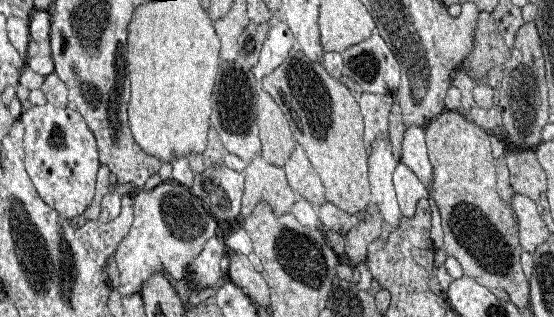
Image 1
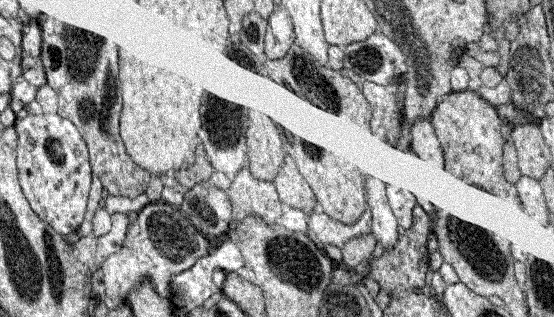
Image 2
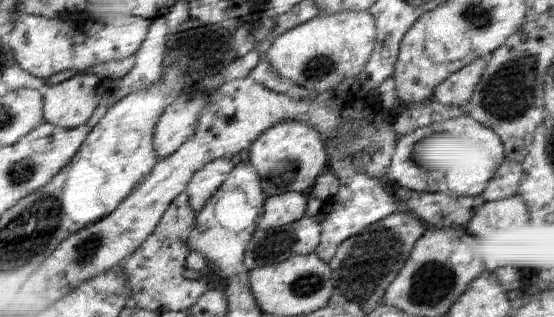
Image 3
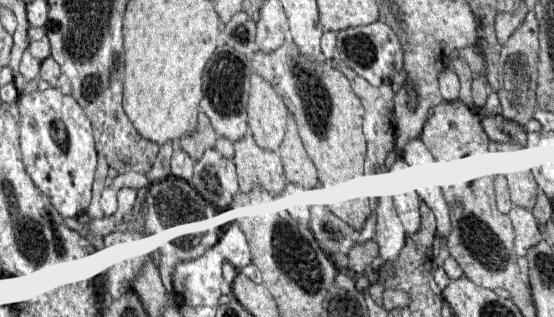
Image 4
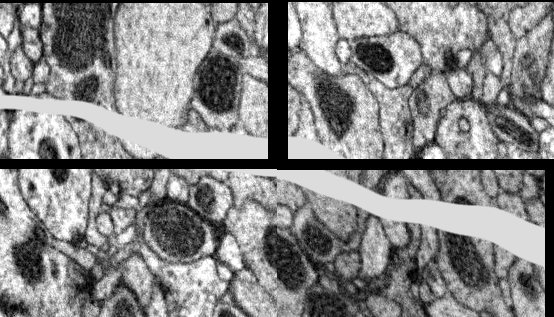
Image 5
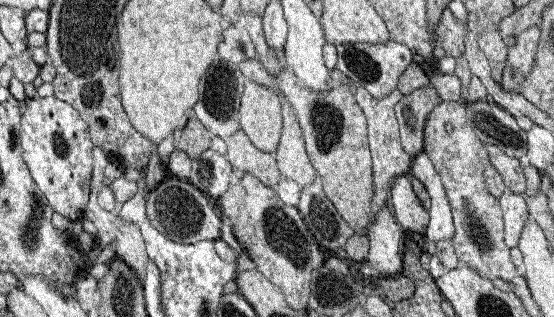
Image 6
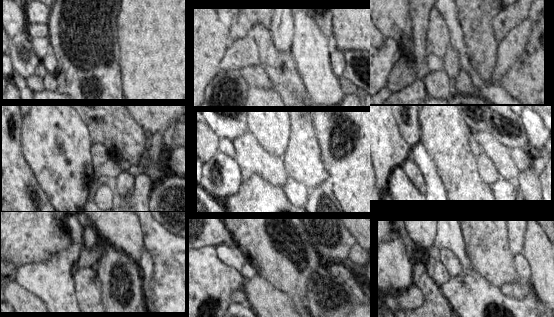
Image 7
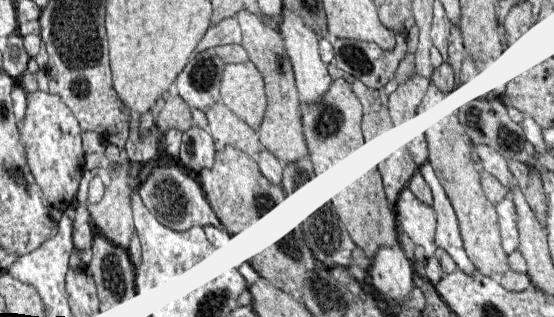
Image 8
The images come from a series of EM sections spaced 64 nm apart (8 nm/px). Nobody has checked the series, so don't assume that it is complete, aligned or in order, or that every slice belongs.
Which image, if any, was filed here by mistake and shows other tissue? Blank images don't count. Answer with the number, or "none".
3

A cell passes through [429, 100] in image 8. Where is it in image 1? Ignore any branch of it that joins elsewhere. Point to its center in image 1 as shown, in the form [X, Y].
[479, 230]

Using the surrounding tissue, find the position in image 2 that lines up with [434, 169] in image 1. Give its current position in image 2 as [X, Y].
[442, 151]

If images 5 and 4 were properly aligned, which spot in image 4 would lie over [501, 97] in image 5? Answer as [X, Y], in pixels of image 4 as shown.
[489, 98]

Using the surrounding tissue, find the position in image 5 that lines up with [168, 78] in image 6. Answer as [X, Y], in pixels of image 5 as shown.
[161, 71]

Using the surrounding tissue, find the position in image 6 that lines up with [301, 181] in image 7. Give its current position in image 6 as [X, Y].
[289, 175]

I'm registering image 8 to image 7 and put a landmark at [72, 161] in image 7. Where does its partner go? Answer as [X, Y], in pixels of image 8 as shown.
[66, 154]

